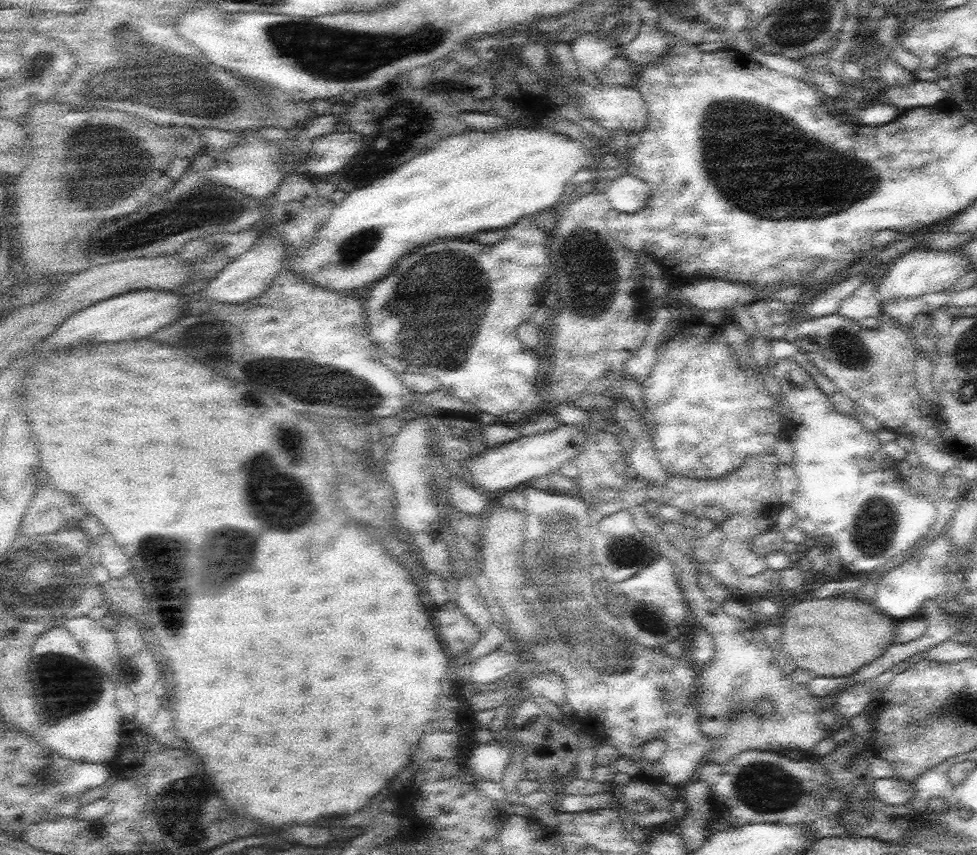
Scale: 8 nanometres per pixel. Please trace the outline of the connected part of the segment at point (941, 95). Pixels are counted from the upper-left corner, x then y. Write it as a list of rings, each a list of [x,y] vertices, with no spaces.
[[[915,79],[909,85],[886,87],[888,102],[896,105],[904,112],[905,109],[935,106],[941,100],[949,96],[949,92],[943,90],[936,81]]]

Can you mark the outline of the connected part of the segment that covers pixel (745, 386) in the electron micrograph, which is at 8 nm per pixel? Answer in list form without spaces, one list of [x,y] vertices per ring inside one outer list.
[[[725,323],[718,326],[692,324],[672,339],[664,339],[657,350],[657,363],[643,382],[643,397],[652,427],[653,445],[660,464],[671,474],[690,479],[718,480],[742,467],[753,456],[770,454],[787,424],[780,418],[778,402],[772,398],[761,372],[741,368],[724,339]]]

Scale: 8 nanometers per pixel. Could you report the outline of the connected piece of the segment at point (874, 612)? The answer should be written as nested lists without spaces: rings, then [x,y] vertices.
[[[837,595],[818,599],[804,598],[800,603],[785,610],[780,627],[780,639],[785,651],[789,652],[792,663],[799,669],[812,672],[815,677],[840,678],[850,676],[860,668],[880,658],[886,649],[893,644],[897,621],[886,616],[873,601],[857,595]]]

